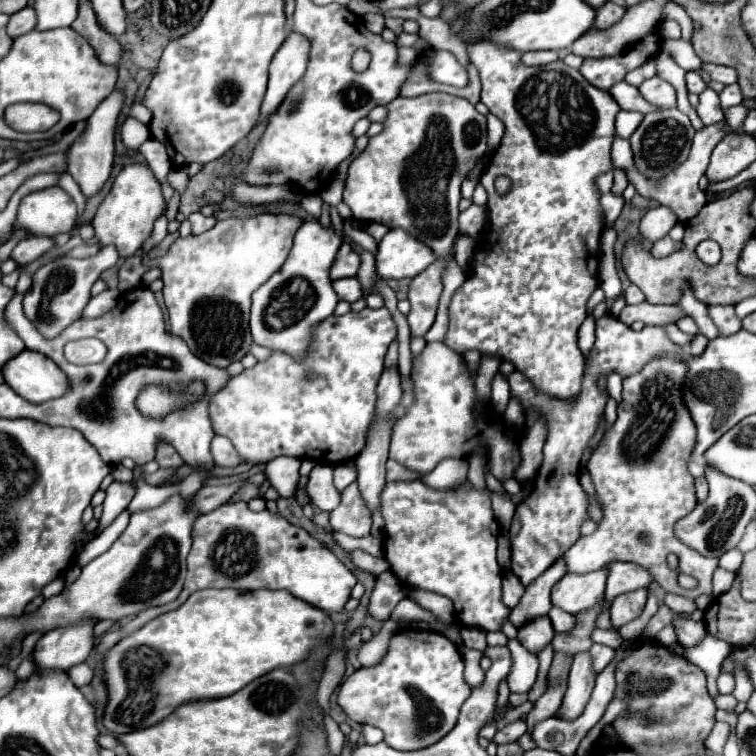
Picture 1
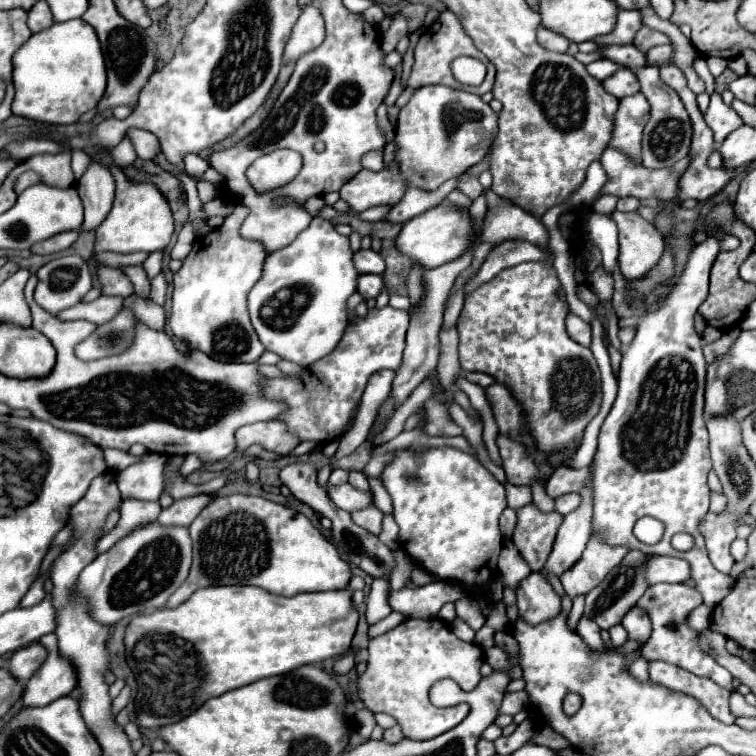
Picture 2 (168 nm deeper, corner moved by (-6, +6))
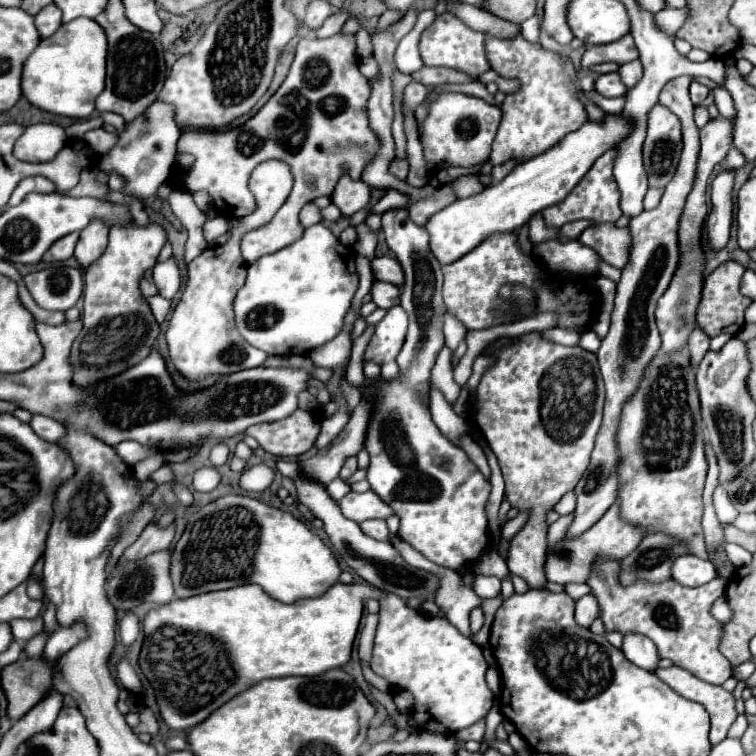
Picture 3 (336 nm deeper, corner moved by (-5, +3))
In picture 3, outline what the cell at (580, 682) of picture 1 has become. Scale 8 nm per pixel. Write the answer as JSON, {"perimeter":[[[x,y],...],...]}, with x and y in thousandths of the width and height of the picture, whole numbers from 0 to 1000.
{"perimeter":[[[774,786],[771,791],[761,794],[761,823],[769,828],[782,828],[787,820],[787,812],[792,812],[792,802],[784,786]]]}

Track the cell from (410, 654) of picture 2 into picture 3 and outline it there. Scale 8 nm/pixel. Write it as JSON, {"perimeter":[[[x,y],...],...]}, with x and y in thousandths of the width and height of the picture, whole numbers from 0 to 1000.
{"perimeter":[[[509,783],[501,796],[504,807],[491,884],[522,910],[544,913],[549,921],[549,955],[575,971],[602,971],[639,952],[652,934],[652,915],[642,902],[644,876],[636,857],[594,825],[594,820],[562,815],[541,804],[522,786]]]}

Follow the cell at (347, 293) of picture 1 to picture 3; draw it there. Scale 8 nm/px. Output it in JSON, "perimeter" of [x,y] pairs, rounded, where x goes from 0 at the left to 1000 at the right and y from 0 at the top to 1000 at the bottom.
{"perimeter":[[[493,373],[491,389],[493,389],[493,399],[501,407],[507,407],[507,410],[515,410],[515,407],[525,405],[528,402],[528,394],[530,394],[528,378],[515,376],[515,373]]]}

